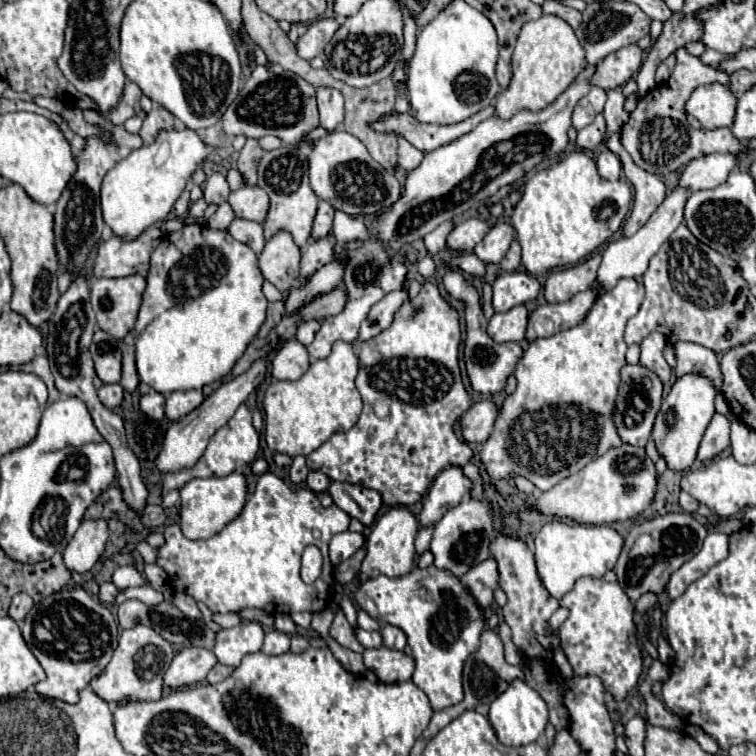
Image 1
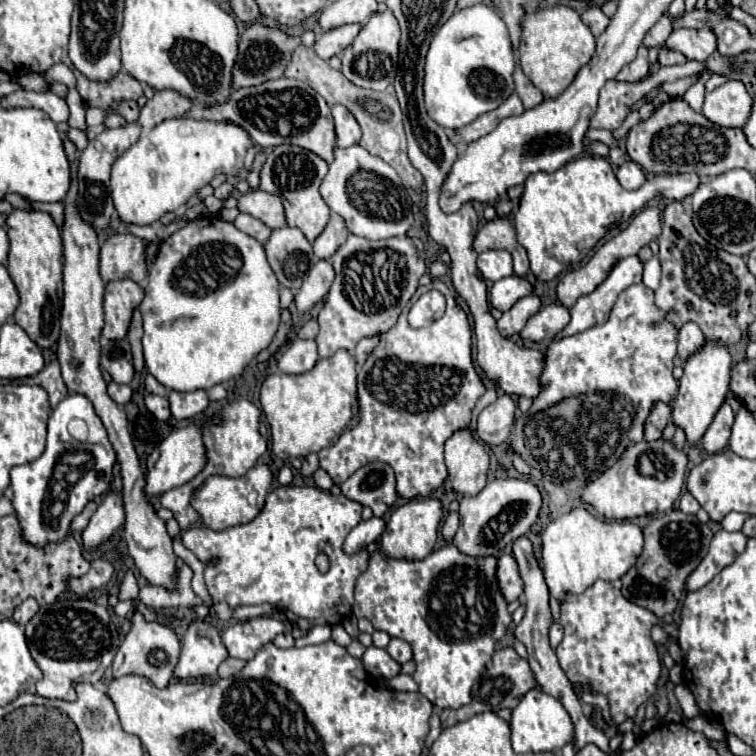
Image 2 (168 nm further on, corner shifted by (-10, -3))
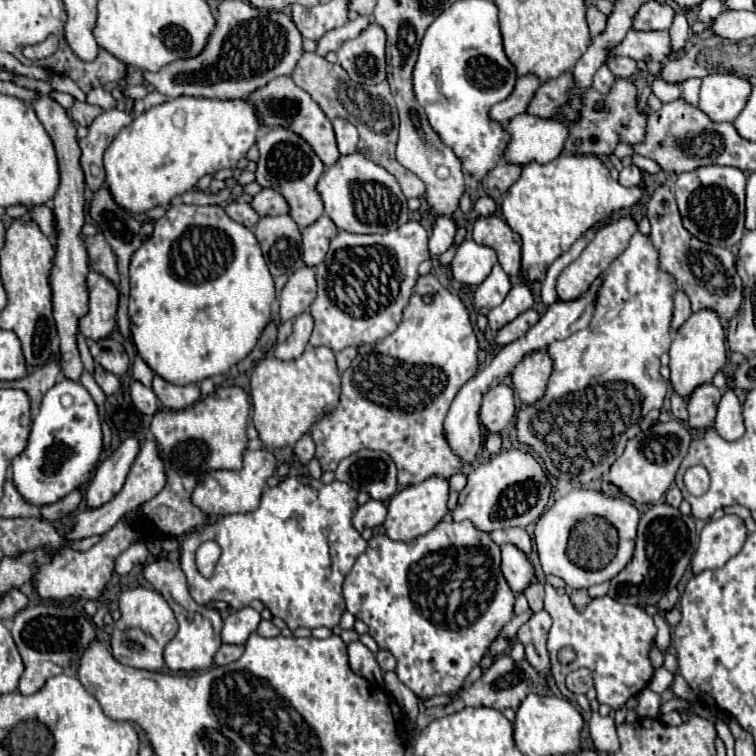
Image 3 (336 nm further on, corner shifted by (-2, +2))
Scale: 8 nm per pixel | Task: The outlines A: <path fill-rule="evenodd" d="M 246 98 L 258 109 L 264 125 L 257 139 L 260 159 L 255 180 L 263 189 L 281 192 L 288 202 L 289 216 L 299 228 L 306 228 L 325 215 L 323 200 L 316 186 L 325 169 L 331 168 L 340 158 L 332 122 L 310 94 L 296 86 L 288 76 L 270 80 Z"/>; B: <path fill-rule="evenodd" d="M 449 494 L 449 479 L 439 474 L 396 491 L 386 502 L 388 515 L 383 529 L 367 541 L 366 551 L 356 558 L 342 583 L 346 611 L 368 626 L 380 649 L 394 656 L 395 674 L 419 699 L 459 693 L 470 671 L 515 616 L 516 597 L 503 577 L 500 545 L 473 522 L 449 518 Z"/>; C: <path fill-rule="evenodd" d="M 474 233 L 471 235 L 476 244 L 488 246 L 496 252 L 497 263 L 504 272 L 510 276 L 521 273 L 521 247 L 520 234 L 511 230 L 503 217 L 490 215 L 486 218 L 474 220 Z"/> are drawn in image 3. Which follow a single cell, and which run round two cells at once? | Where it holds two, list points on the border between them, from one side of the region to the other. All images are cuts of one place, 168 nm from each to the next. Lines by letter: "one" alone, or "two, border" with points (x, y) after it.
A: two, border (264, 128), (273, 125), (284, 125), (291, 129), (310, 146), (325, 168)
B: two, border (448, 517), (443, 518), (428, 531), (408, 541), (394, 540), (383, 529)
C: one

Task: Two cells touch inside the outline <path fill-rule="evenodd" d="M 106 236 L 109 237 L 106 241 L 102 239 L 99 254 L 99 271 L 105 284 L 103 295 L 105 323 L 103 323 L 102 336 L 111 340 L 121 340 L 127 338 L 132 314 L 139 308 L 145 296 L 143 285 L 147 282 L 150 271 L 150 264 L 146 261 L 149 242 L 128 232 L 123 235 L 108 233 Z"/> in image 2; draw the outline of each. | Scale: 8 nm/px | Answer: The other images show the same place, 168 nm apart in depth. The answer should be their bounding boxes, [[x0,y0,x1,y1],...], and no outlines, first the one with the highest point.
[[99,232,150,285],[102,279,145,340]]

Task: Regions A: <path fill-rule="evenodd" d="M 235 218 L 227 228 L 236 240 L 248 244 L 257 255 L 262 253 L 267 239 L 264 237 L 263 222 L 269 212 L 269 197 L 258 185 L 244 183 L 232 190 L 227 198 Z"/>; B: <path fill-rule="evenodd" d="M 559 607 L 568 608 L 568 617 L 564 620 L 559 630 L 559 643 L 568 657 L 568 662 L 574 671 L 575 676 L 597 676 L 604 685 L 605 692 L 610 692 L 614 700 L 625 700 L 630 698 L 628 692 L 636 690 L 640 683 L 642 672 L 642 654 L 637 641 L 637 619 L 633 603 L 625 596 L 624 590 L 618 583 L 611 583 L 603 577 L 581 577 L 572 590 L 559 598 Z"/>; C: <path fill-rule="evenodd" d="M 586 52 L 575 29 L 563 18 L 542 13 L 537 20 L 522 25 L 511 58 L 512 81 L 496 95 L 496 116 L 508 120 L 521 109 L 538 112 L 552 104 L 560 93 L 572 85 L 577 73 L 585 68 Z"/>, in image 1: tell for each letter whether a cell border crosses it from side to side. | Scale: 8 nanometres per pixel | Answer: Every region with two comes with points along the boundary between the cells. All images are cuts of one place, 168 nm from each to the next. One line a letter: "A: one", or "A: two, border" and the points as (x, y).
A: two, border (235, 217), (251, 219), (262, 224)
B: one
C: one

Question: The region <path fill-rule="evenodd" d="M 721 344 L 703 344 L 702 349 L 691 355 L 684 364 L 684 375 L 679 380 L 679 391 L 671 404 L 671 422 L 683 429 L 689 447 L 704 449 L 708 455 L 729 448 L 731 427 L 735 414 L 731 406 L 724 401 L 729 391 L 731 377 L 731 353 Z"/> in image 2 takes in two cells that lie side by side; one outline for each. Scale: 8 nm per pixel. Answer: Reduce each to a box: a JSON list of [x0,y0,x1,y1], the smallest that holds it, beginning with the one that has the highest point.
[[671,344,731,449],[700,402,735,455]]

